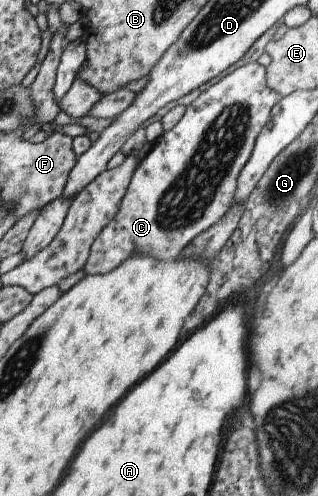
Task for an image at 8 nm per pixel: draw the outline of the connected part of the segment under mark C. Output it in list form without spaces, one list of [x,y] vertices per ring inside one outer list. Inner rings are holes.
[[[257,61],[234,69],[206,91],[199,92],[180,121],[165,131],[139,161],[116,217],[104,226],[91,245],[83,267],[86,275],[107,274],[131,256],[152,256],[163,262],[176,260],[197,235],[218,223],[234,203],[239,173],[280,98],[267,84],[267,68]]]

